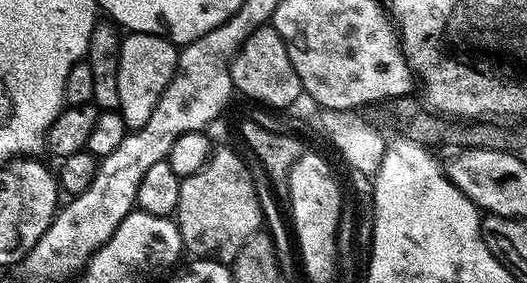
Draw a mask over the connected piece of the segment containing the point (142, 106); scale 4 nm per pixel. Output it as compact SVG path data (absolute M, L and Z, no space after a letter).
M141 31L125 34L120 40L118 61L118 101L120 116L130 129L144 127L154 113L154 105L170 85L178 70L178 47L164 35L147 35Z

